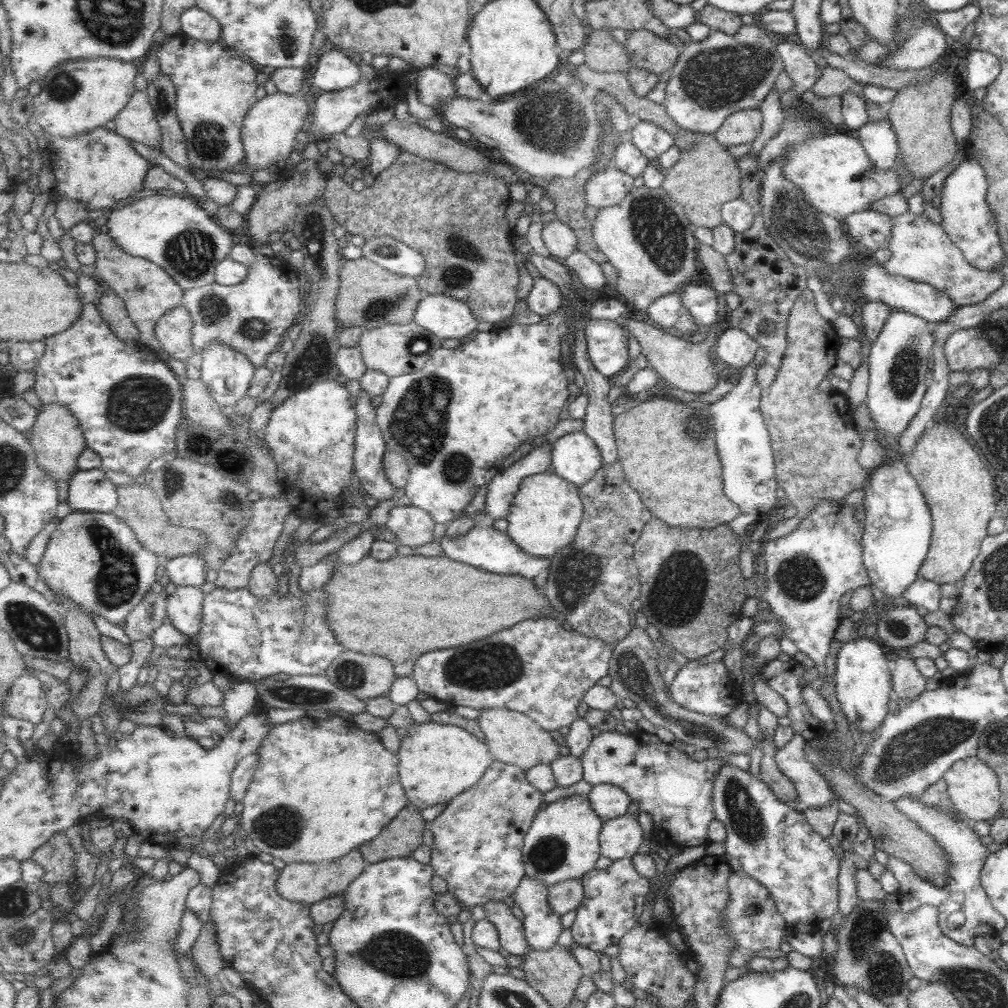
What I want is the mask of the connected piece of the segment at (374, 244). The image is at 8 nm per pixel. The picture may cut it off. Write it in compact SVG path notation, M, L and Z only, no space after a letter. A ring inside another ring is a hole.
M390 236L365 240L363 256L401 276L419 278L425 273L426 260L421 252Z

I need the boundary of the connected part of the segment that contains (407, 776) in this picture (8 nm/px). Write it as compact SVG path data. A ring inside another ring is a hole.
M433 720L429 723L414 722L407 728L407 734L400 742L397 756L401 759L400 775L404 783L405 792L408 795L409 804L418 806L420 809L429 808L436 804L452 801L461 792L471 789L485 776L489 766L495 760L489 751L489 745L482 741L476 734L465 730L461 726L441 724Z

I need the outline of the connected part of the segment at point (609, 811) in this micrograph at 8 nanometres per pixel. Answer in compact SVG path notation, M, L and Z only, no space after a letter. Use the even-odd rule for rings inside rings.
M614 784L593 785L588 797L591 799L593 809L605 821L625 816L632 801L623 788Z

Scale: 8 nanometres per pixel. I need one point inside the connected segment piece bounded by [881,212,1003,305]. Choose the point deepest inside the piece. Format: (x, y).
(920, 251)

